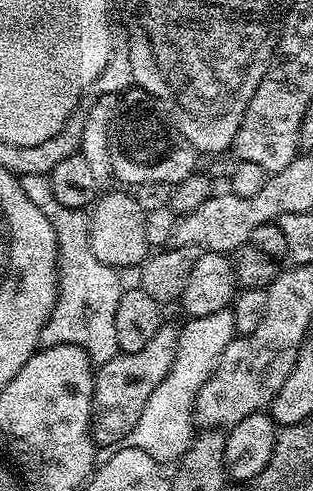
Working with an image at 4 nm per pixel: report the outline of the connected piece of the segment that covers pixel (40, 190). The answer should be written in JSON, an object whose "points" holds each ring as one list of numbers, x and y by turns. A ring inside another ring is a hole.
{"points":[[25,175,19,178,19,186,41,210,41,215,49,219,53,235,57,235,59,298,39,336,40,346,76,345,91,356,96,366,103,365,119,352,115,312,117,303,121,303,124,282,119,282,120,274,116,270,93,255,93,247,89,247,91,223,88,214,81,209,64,207,54,197,49,175]]}

